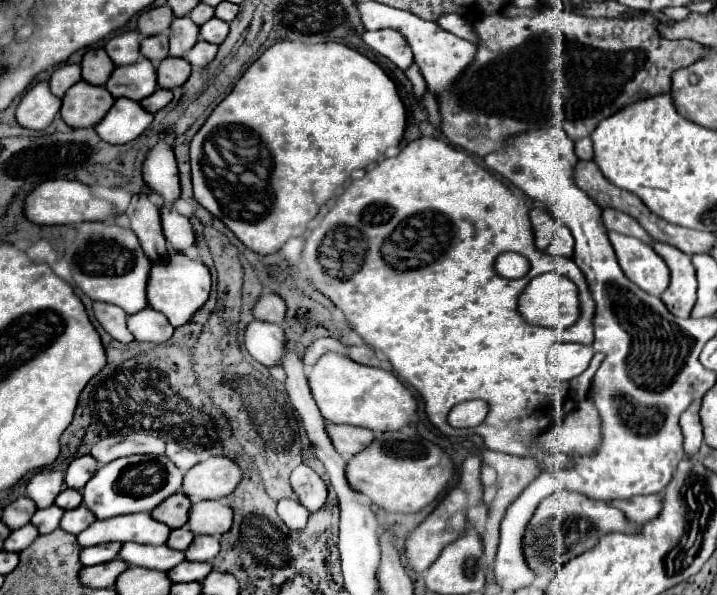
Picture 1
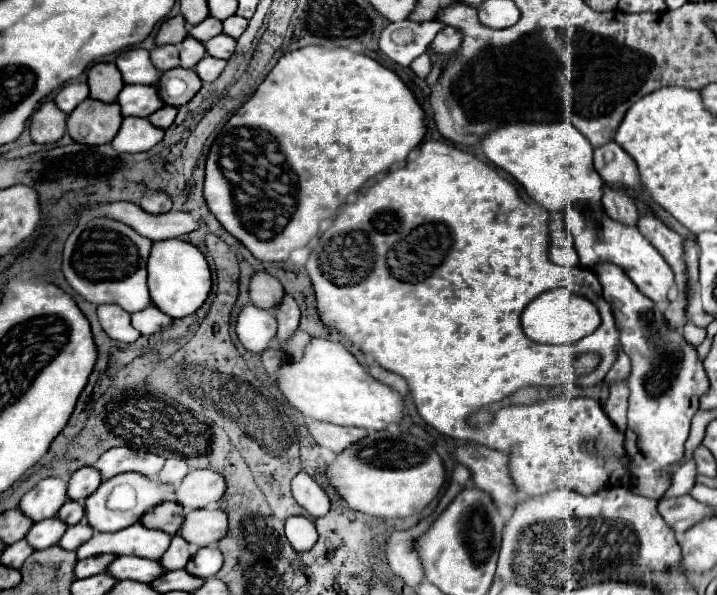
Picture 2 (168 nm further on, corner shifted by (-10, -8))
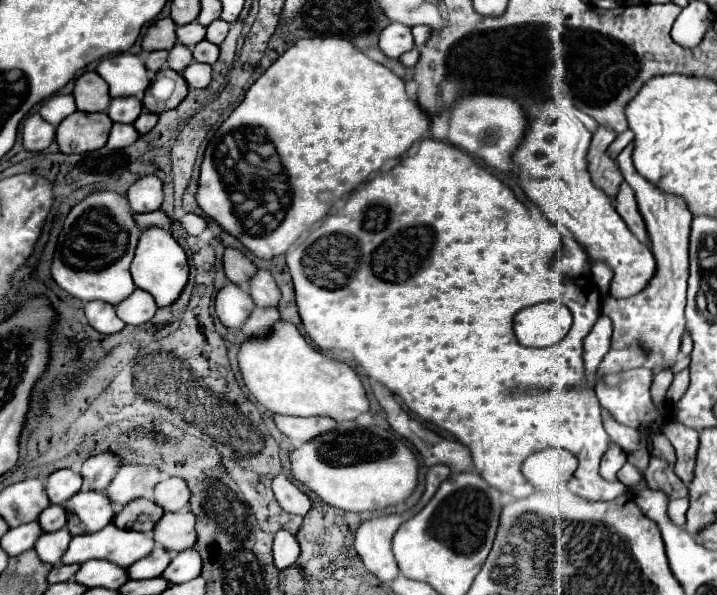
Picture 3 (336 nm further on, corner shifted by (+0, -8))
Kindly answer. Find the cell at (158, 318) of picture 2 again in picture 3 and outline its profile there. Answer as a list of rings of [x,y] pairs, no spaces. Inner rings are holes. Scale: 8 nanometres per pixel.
[[[136,290],[132,296],[128,296],[128,300],[120,302],[116,306],[116,314],[120,320],[124,320],[130,326],[140,326],[152,320],[152,316],[156,314],[156,304],[152,300],[152,296],[148,296],[148,292],[144,290]]]

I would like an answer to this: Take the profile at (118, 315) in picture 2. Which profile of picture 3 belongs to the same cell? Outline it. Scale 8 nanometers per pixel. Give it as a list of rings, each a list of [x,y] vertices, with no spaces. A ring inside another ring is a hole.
[[[86,302],[86,318],[88,318],[88,324],[100,334],[116,334],[126,326],[116,316],[114,306],[104,302]]]

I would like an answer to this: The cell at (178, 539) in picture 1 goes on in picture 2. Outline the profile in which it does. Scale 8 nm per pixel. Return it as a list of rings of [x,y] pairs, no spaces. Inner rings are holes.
[[[174,534],[170,548],[166,550],[166,554],[162,554],[160,564],[162,568],[166,568],[166,572],[170,570],[180,570],[186,566],[186,562],[190,560],[190,550],[188,550],[188,542],[182,540],[182,536]]]

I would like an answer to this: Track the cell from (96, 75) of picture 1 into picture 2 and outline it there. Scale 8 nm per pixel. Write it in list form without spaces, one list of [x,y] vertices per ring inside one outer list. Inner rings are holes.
[[[102,62],[94,64],[88,70],[88,86],[90,86],[90,98],[110,104],[116,102],[118,92],[124,88],[124,82],[116,64]]]

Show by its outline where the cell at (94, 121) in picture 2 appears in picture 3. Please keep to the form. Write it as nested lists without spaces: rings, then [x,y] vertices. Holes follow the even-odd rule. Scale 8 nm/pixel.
[[[74,112],[56,128],[56,142],[64,154],[84,154],[106,144],[112,120],[106,112]]]

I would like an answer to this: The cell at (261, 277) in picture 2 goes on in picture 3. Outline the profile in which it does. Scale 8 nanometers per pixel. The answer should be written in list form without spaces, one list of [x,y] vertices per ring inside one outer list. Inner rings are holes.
[[[226,248],[224,252],[224,270],[226,278],[238,286],[248,286],[248,280],[258,272],[258,268],[234,248]]]

